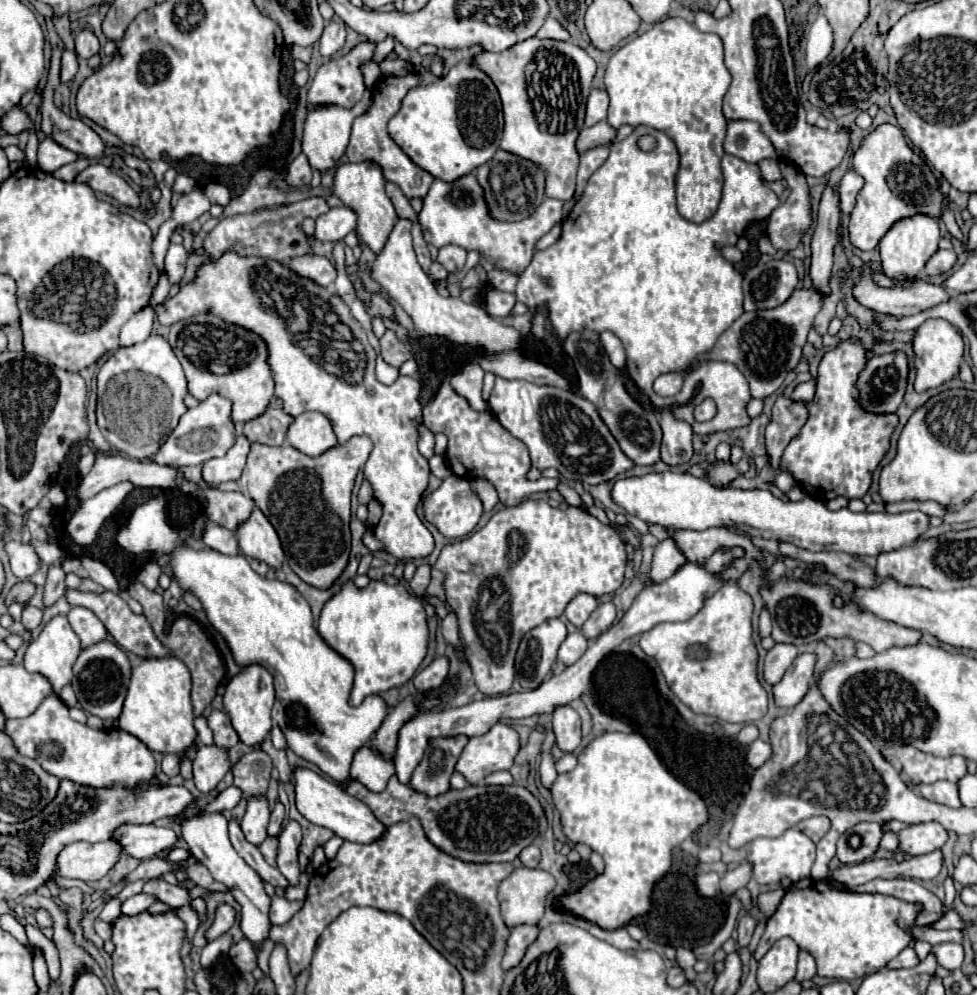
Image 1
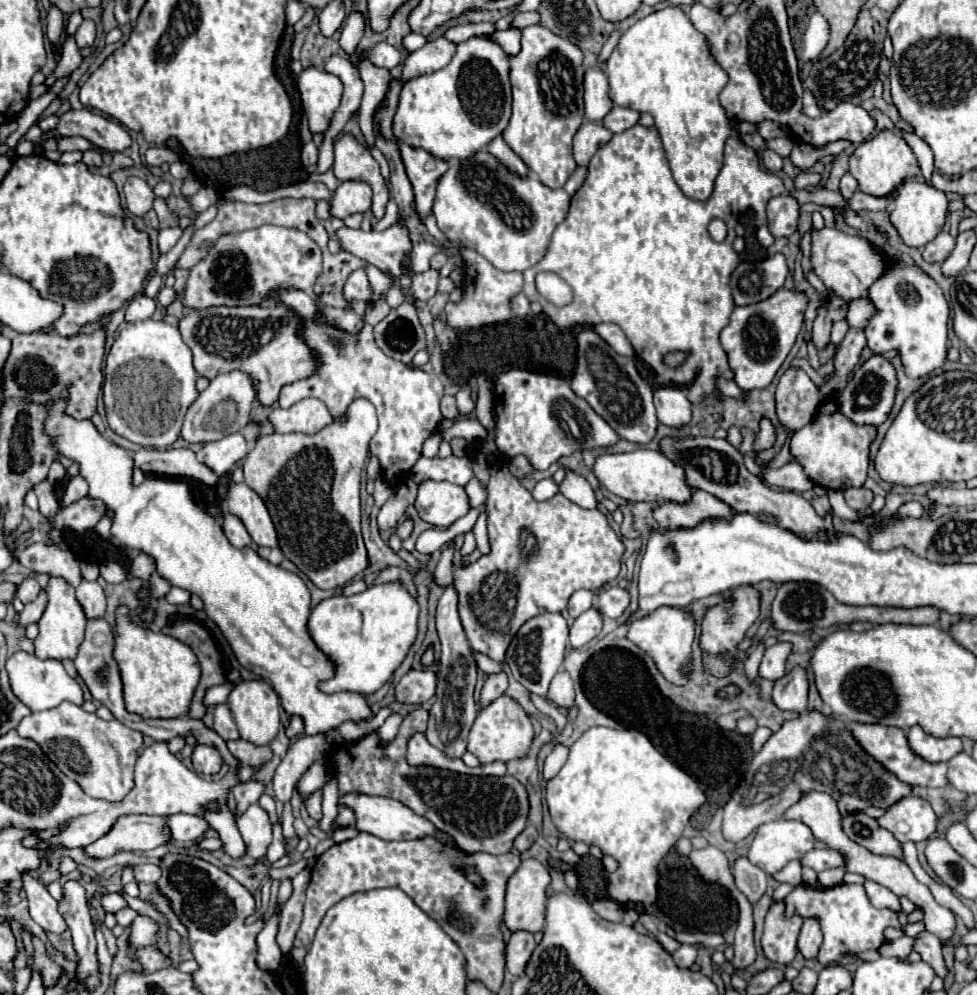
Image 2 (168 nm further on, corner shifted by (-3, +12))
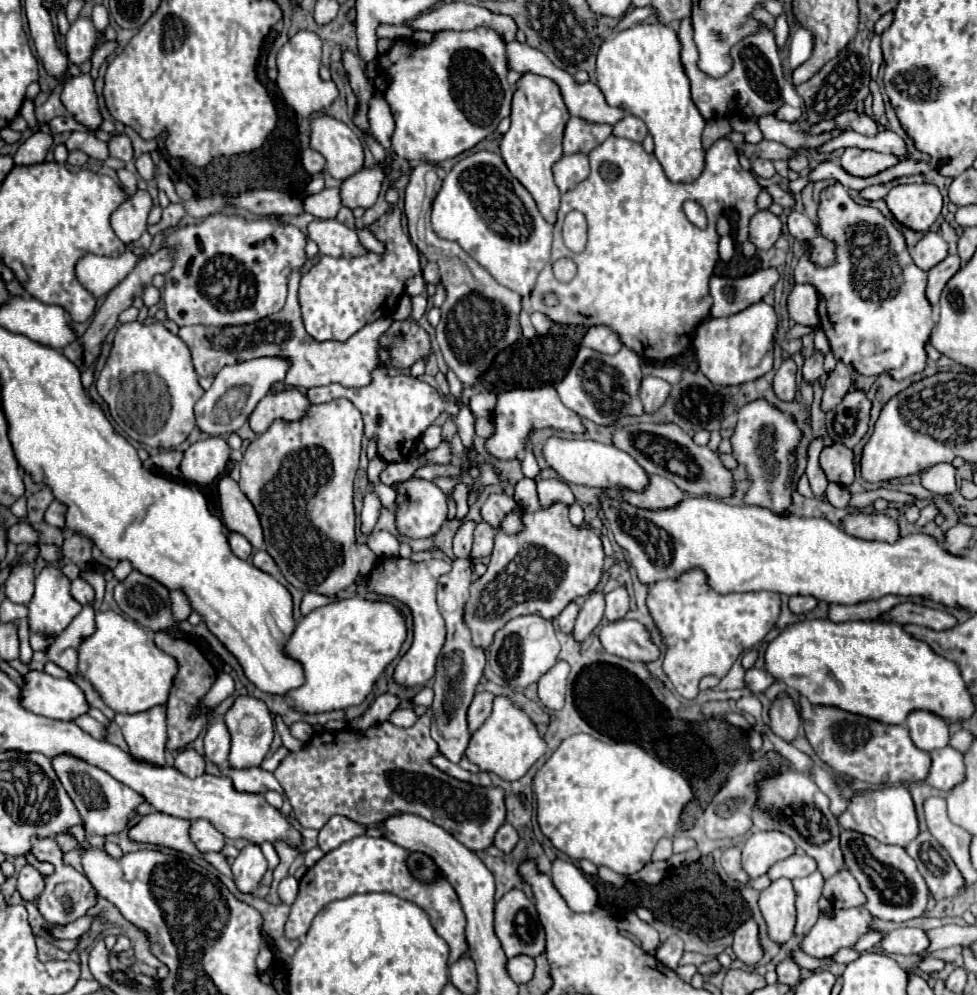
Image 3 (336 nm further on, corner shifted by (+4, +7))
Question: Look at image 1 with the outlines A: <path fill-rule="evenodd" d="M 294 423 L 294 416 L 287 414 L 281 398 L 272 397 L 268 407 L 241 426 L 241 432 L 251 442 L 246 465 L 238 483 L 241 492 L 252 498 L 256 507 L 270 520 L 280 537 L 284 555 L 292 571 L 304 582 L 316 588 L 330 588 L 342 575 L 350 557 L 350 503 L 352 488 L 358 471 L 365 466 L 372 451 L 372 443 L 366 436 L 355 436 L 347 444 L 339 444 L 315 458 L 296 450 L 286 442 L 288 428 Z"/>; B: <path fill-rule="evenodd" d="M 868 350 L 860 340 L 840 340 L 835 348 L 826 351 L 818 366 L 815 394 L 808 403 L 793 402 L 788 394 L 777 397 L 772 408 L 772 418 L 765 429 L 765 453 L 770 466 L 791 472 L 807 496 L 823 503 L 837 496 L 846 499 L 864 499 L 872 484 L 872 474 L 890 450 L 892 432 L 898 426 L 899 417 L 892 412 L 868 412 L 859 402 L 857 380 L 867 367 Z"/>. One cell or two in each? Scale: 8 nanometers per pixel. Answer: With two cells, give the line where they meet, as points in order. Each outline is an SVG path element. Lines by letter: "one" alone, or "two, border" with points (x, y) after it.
A: two, border (285, 442), (275, 446), (256, 441), (251, 443)
B: two, border (806, 403), (807, 417), (783, 449), (779, 466), (781, 468)

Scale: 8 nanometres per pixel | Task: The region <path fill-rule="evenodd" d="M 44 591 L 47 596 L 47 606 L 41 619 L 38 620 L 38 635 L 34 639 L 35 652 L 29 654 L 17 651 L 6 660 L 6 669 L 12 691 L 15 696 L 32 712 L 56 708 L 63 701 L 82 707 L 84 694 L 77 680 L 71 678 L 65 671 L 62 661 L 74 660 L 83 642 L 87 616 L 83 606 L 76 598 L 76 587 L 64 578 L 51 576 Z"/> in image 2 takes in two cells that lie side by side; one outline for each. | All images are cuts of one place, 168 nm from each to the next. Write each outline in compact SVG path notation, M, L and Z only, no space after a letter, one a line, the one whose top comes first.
M51 576L44 591L47 596L47 606L44 608L41 619L38 620L38 635L34 639L34 655L42 660L74 660L79 645L83 642L88 620L83 606L77 601L76 587L69 584L64 578Z
M17 651L6 660L6 669L12 691L15 696L25 704L32 712L50 710L56 708L63 701L82 707L84 694L77 680L71 678L65 671L60 660L37 658L34 654Z

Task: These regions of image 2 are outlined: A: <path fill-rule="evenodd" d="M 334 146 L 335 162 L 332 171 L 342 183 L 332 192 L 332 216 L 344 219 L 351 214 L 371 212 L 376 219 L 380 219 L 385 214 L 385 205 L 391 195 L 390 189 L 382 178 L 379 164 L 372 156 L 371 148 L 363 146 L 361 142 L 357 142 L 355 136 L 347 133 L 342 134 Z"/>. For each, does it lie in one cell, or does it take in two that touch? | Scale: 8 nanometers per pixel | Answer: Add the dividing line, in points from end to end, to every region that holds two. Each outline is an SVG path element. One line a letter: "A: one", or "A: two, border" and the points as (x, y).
A: two, border (342, 181), (346, 179), (361, 179), (371, 186), (370, 211)

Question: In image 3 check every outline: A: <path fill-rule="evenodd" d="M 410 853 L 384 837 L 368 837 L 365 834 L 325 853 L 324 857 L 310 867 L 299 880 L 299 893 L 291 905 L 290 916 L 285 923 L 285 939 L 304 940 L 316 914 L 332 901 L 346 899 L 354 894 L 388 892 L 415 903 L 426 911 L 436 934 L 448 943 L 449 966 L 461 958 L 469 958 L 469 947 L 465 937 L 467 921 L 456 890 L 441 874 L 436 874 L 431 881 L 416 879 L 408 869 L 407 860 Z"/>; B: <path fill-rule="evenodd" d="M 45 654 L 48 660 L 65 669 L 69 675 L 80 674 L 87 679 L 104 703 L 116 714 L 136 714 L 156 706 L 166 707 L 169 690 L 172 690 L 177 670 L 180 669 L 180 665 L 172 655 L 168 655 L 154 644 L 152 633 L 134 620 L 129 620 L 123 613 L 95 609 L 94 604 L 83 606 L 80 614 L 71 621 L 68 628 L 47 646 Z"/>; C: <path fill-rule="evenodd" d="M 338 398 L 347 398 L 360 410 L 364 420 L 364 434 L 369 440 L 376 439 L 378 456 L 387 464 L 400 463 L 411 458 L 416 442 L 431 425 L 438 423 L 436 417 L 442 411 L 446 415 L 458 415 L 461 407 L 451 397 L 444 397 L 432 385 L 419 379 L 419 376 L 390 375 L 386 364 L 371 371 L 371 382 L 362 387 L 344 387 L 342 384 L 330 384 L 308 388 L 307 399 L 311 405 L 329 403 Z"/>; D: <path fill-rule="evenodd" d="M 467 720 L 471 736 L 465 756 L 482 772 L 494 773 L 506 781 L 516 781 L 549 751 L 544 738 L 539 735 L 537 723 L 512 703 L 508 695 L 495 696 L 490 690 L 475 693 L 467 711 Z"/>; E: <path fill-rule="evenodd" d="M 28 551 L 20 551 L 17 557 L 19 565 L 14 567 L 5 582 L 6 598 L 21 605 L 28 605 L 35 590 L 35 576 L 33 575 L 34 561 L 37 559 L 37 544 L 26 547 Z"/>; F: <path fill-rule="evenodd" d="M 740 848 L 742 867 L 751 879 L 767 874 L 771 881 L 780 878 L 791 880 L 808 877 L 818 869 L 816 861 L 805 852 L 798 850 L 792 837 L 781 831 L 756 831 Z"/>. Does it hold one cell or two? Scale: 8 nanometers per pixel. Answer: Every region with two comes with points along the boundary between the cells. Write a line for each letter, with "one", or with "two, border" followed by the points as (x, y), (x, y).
A: one
B: two, border (96, 609), (94, 611), (95, 630), (80, 644), (76, 653), (76, 667), (79, 673)
C: one
D: two, border (495, 696), (491, 712), (471, 732)
E: one
F: two, border (799, 850), (790, 856), (778, 860), (767, 873)

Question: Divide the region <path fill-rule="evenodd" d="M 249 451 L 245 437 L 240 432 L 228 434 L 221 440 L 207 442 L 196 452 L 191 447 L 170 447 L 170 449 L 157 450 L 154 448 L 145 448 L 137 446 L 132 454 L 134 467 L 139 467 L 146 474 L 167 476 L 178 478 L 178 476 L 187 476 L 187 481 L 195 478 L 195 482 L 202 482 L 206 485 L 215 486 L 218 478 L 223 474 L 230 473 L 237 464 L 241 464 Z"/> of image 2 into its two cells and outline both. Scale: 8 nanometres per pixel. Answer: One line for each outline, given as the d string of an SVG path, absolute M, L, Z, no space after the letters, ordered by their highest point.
M240 432L228 434L221 440L207 442L196 451L199 462L215 472L217 477L230 473L237 464L241 464L249 451L245 437Z
M137 446L132 454L134 467L139 467L146 474L178 478L187 476L187 481L195 478L195 482L215 486L218 478L205 464L199 462L196 452L191 447L170 447L157 450Z

